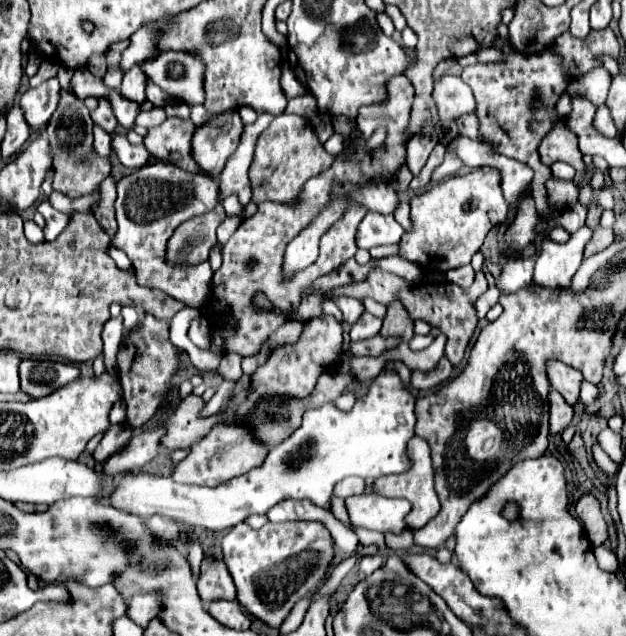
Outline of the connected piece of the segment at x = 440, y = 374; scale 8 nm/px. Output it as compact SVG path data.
M442 357L438 367L430 373L412 371L412 387L420 389L420 391L428 391L428 389L434 389L434 387L442 385L444 381L448 381L450 375L452 375L452 365L446 361L446 357Z

